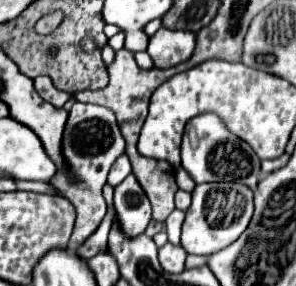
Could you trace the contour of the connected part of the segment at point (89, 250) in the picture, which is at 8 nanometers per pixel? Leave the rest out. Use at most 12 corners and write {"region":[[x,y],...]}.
{"region":[[109,208],[101,226],[79,246],[77,254],[89,260],[105,252],[113,220]]}

